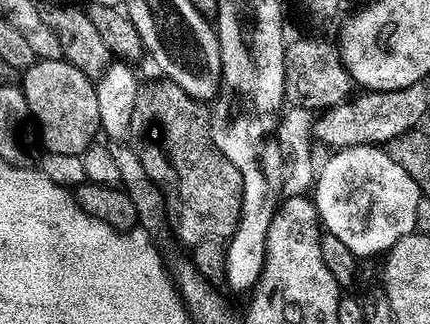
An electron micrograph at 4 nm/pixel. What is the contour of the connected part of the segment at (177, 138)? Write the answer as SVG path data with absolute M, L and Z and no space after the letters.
M163 77L157 78L157 83L145 82L138 93L138 101L134 101L134 117L132 118L131 138L134 140L136 155L142 161L142 169L146 169L146 173L154 181L154 185L158 185L158 189L164 195L164 205L166 208L167 226L172 226L172 231L188 245L195 245L207 239L217 239L227 241L232 238L240 227L240 210L242 209L242 177L238 173L238 169L234 169L234 165L230 165L230 161L226 161L226 157L222 157L222 153L218 149L218 145L212 139L212 128L214 126L213 116L208 116L208 111L201 100L186 93L186 89L182 89L176 83Z

